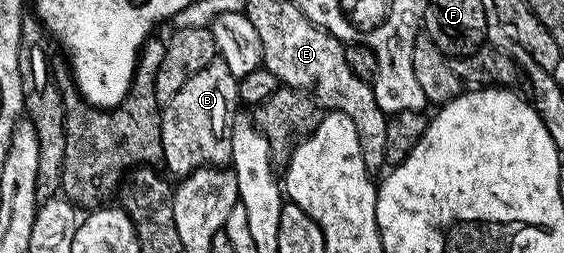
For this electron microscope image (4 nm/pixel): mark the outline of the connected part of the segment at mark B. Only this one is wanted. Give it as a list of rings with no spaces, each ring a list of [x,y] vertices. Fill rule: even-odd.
[[[217,58],[205,66],[205,70],[197,70],[197,74],[193,74],[177,94],[173,94],[169,103],[162,105],[162,163],[167,164],[166,171],[172,177],[185,177],[198,168],[230,165],[231,129],[236,115],[235,104],[239,103],[239,80],[229,66]]]

